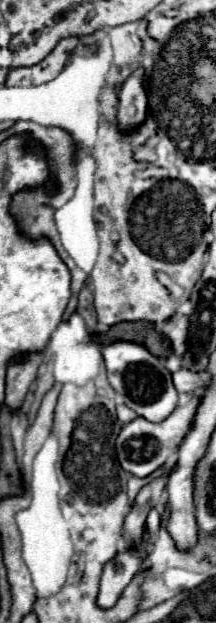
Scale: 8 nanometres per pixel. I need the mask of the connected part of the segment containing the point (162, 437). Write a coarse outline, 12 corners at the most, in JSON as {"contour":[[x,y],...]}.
{"contour":[[198,398],[154,424],[140,418],[116,438],[120,466],[146,478],[178,450]]}

